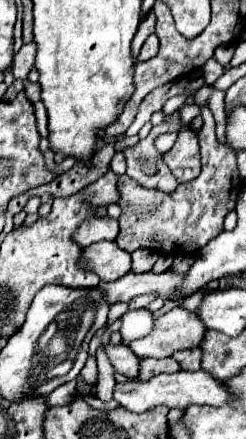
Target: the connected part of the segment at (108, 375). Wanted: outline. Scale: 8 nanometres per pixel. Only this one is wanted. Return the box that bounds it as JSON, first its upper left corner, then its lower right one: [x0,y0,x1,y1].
[96,346,116,401]

